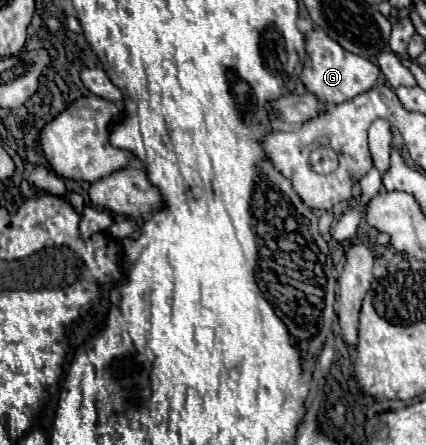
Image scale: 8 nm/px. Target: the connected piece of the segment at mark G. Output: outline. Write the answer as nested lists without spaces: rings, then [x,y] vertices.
[[[312,30],[310,34],[306,34],[306,54],[308,58],[304,62],[302,82],[324,104],[342,104],[346,100],[352,100],[354,96],[368,92],[378,82],[380,70],[376,64],[344,50],[338,42],[328,38],[322,30]]]

